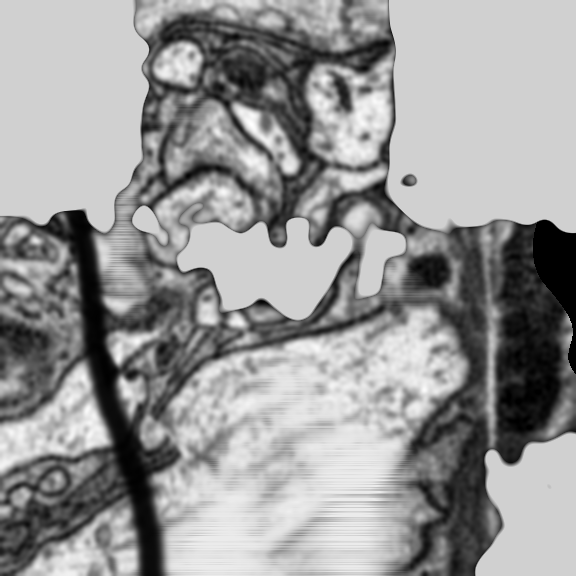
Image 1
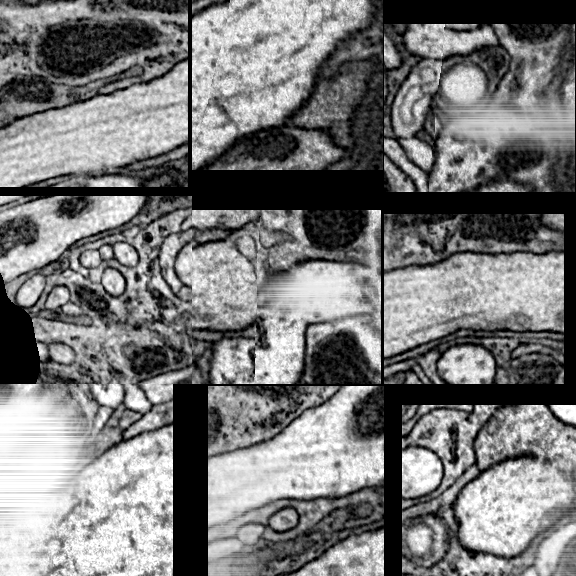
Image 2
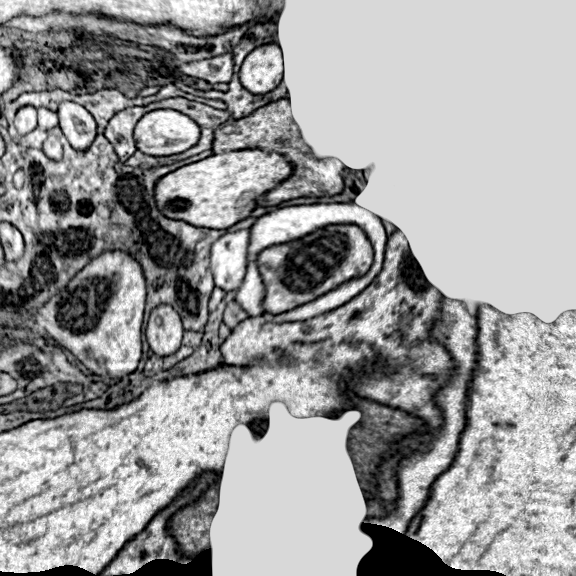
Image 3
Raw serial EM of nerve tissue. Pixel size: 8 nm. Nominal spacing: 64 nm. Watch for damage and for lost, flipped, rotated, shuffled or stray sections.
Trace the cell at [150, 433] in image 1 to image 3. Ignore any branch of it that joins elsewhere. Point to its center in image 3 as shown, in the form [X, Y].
[165, 331]

